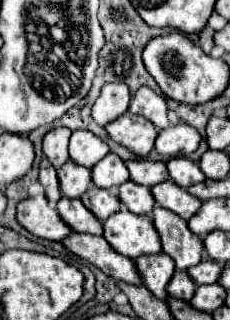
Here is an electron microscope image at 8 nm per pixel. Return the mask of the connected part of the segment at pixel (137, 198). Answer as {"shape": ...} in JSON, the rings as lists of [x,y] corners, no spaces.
{"shape":[[[126,181],[124,185],[118,187],[118,199],[122,205],[128,207],[128,211],[136,213],[136,215],[150,215],[152,207],[154,207],[154,197],[150,193],[148,187],[144,185],[136,185],[132,181]]]}

